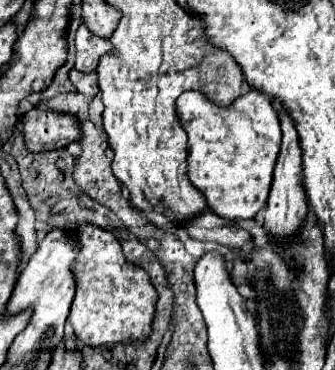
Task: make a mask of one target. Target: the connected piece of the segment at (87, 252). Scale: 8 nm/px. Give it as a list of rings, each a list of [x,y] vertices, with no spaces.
[[[83,223],[75,229],[73,241],[77,243],[77,257],[73,263],[77,293],[71,305],[69,323],[73,325],[75,335],[85,345],[147,339],[157,301],[157,291],[151,285],[149,275],[123,257],[121,243],[107,229]]]

